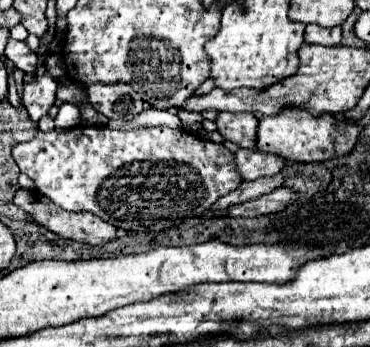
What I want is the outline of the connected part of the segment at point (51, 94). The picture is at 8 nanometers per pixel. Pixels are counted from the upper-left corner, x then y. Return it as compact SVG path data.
M45 72L37 74L31 82L25 84L21 102L27 108L33 122L37 122L41 116L45 116L49 112L49 108L55 104L55 90L57 90L57 82Z

